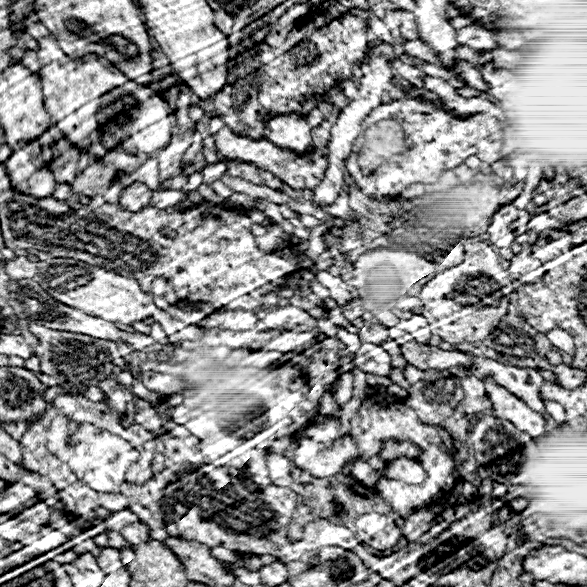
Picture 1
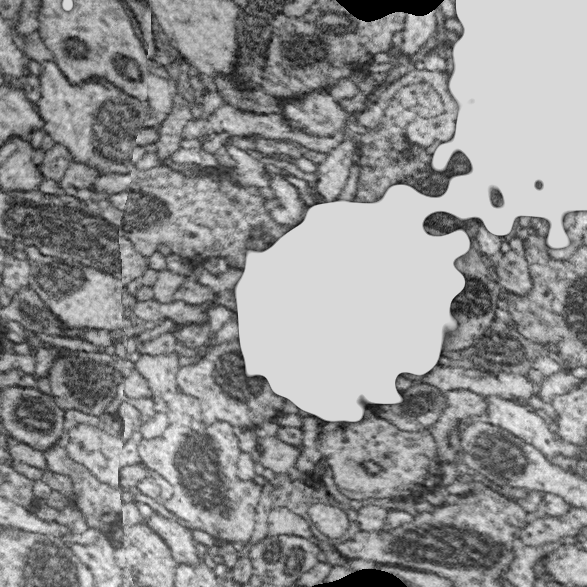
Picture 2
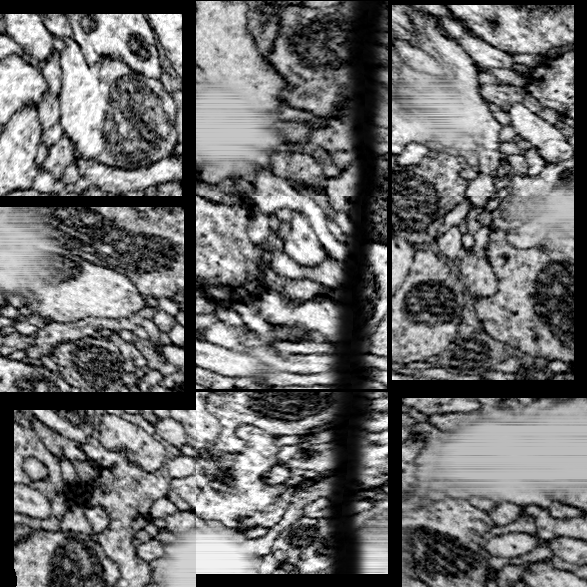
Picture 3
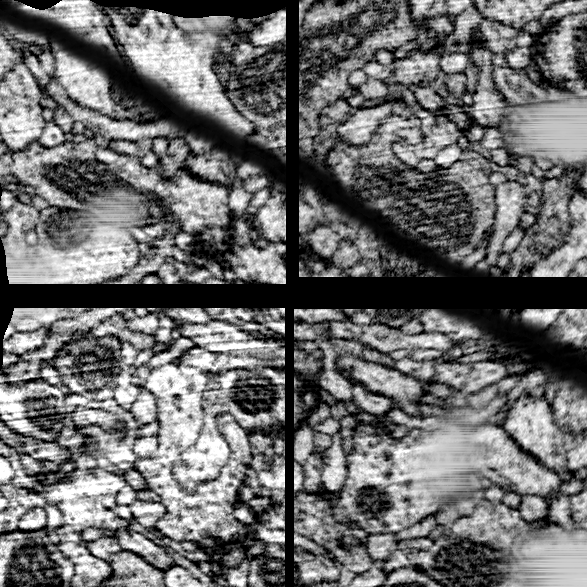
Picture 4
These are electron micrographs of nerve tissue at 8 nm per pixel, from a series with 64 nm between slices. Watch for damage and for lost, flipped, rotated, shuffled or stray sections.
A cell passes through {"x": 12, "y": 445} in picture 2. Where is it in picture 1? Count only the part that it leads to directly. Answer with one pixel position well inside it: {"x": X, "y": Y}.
{"x": 3, "y": 442}

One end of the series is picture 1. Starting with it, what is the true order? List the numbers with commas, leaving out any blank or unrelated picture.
1, 2, 3, 4

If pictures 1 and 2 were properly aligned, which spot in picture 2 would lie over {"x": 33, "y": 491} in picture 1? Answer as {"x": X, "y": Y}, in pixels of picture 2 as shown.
{"x": 54, "y": 488}

